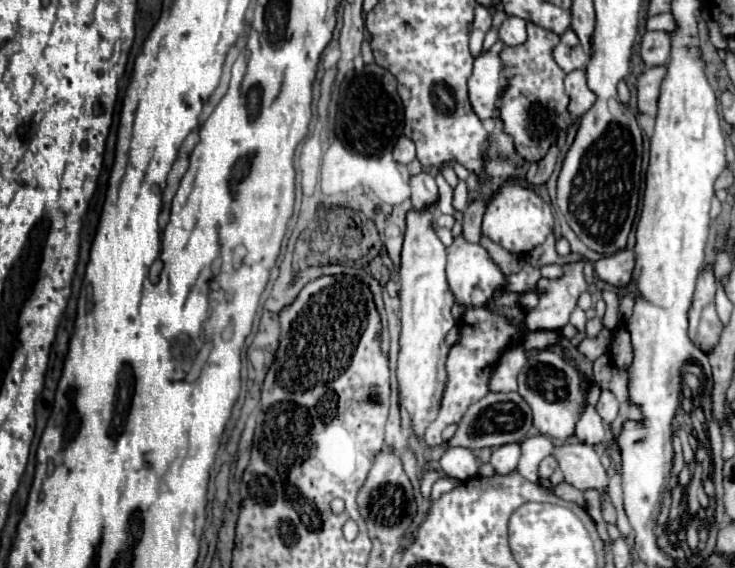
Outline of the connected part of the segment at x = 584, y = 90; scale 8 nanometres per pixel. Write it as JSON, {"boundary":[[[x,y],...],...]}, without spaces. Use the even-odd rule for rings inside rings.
{"boundary":[[[577,69],[571,71],[565,79],[565,93],[569,95],[569,113],[571,119],[579,119],[595,103],[595,93],[591,93],[591,89],[587,87],[587,79],[585,79],[585,71]]]}

